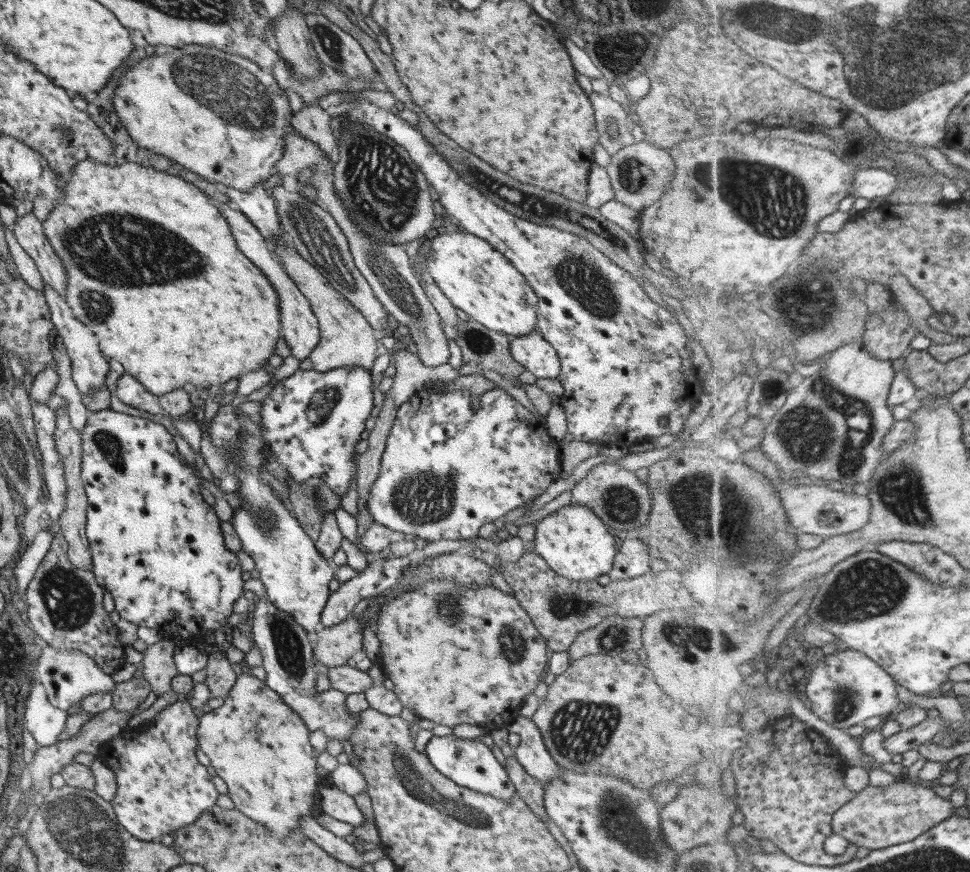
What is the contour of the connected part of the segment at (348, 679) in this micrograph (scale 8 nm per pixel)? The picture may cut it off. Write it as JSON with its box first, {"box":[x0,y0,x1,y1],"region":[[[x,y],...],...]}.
{"box":[326,665,371,696],"region":[[[347,665],[329,667],[326,671],[327,679],[332,690],[341,692],[347,696],[349,694],[364,694],[371,687],[371,678],[355,668]]]}

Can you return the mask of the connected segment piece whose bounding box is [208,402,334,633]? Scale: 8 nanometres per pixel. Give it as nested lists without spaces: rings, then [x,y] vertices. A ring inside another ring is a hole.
[[[235,402],[219,405],[208,426],[211,442],[218,448],[227,470],[234,472],[241,481],[236,491],[240,504],[232,508],[230,523],[241,541],[241,551],[254,560],[259,580],[264,585],[265,599],[277,610],[290,614],[306,633],[311,633],[320,622],[321,611],[330,593],[327,585],[333,582],[334,567],[316,551],[314,541],[303,532],[288,506],[283,506],[277,497],[271,495],[269,487],[258,475],[236,460],[241,458],[236,444],[243,440],[245,434],[235,418],[235,411]]]

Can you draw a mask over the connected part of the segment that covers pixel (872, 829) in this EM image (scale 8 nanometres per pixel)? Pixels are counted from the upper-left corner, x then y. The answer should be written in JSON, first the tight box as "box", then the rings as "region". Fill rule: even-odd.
{"box":[834,778,954,851],"region":[[[902,778],[891,786],[869,785],[857,793],[854,800],[845,804],[834,820],[835,834],[871,851],[908,843],[931,830],[936,824],[954,815],[951,800],[937,794],[935,788],[928,788]]]}

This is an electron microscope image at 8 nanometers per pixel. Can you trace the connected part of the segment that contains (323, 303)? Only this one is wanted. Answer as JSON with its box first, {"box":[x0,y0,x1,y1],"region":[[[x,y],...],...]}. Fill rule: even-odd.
{"box":[269,236,380,372],"region":[[[284,236],[275,241],[269,241],[269,245],[270,251],[281,264],[282,269],[307,299],[311,312],[315,316],[320,339],[308,356],[311,368],[317,372],[327,372],[335,368],[359,365],[363,370],[370,370],[374,357],[380,352],[380,346],[377,343],[378,335],[361,316],[359,310],[341,296],[311,264],[299,257]]]}

